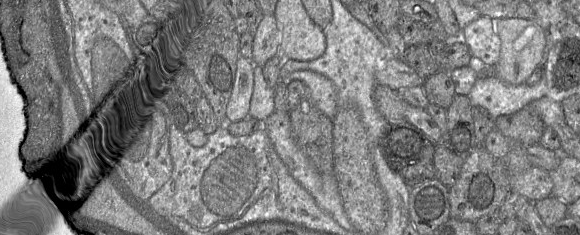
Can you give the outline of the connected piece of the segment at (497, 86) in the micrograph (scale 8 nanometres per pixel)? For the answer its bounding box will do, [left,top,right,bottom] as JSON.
[468,76,551,119]

